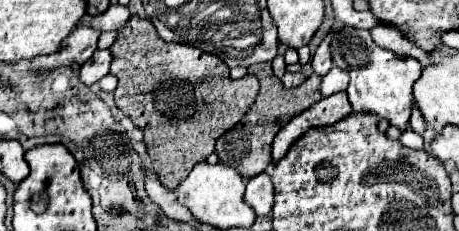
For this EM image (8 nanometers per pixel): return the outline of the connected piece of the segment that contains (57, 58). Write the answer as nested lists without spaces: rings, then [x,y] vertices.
[[[82,25],[78,29],[72,31],[72,37],[68,37],[68,45],[60,51],[60,53],[52,53],[48,57],[36,57],[32,59],[32,67],[48,67],[48,69],[56,69],[60,65],[84,65],[94,51],[98,49],[98,37],[100,31],[92,29],[88,25]]]

